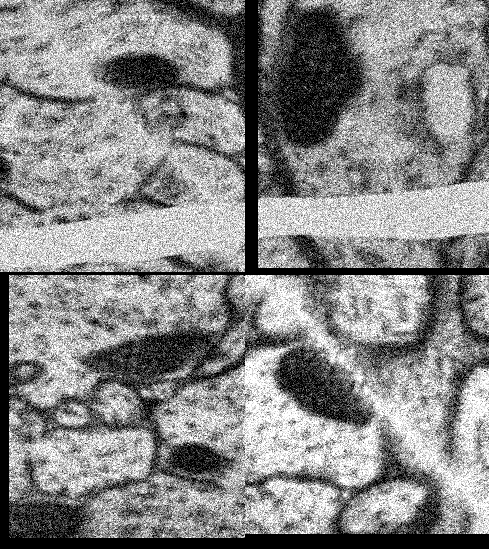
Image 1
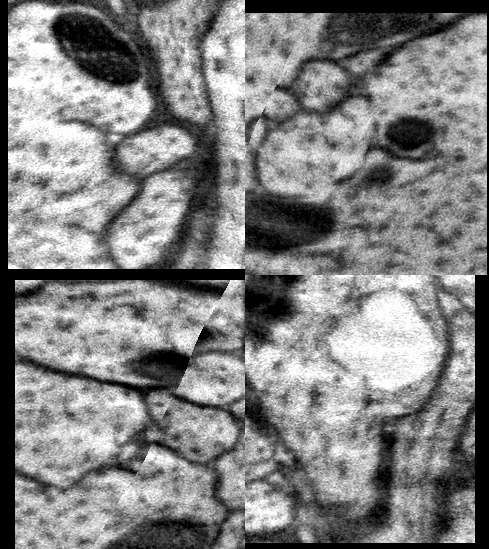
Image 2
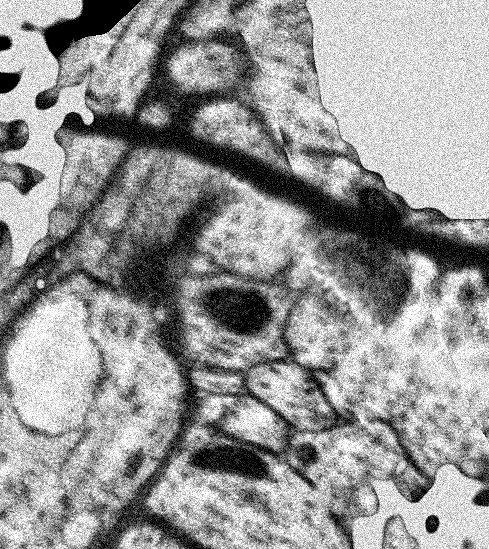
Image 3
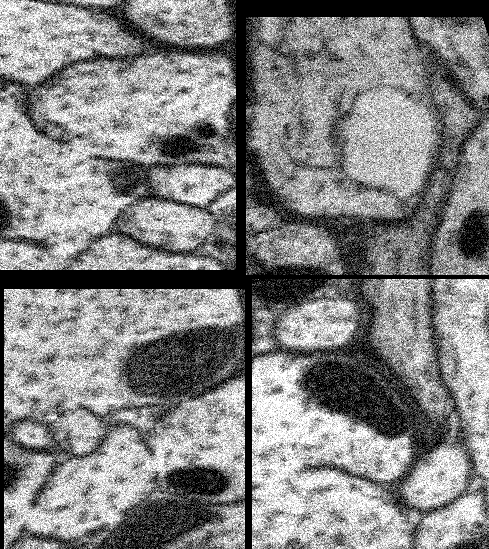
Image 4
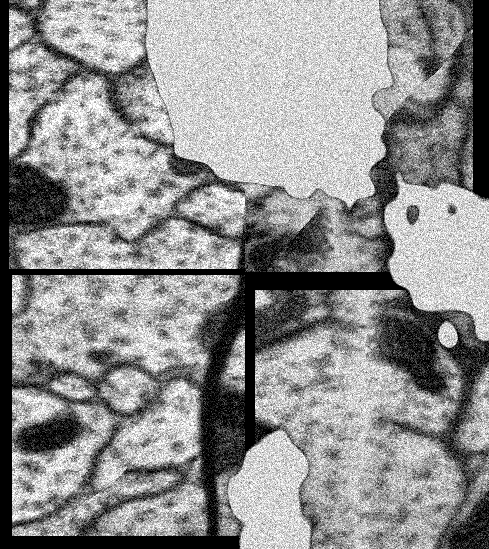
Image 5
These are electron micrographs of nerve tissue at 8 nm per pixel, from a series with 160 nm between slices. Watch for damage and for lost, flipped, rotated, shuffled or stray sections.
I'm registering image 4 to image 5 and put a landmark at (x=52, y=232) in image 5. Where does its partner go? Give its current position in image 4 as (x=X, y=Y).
(x=4, y=242)

